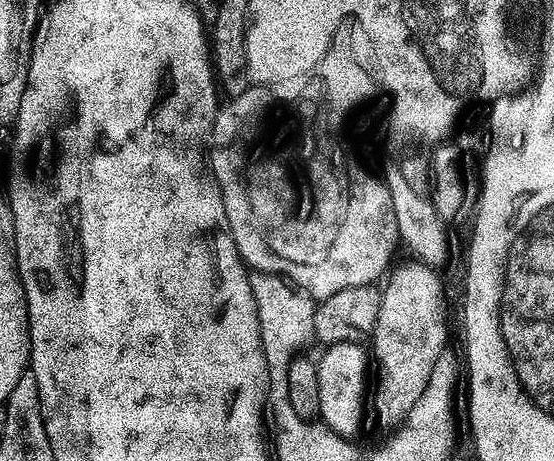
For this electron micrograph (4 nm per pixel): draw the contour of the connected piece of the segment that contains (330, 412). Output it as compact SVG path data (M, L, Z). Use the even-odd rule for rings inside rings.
M348 340L346 342L342 342L341 344L337 344L336 346L329 346L326 347L322 351L324 354L320 356L320 358L317 358L317 365L319 368L319 371L317 372L317 384L319 385L319 391L321 392L321 408L319 409L319 418L321 419L322 425L326 427L328 430L332 430L335 434L340 434L342 438L346 438L348 440L354 439L356 436L355 433L359 430L359 425L363 422L363 397L368 397L369 394L369 384L367 388L367 358L369 362L369 354L367 351L367 354L365 351L362 350L361 347L358 346L357 343L354 342L354 340Z

